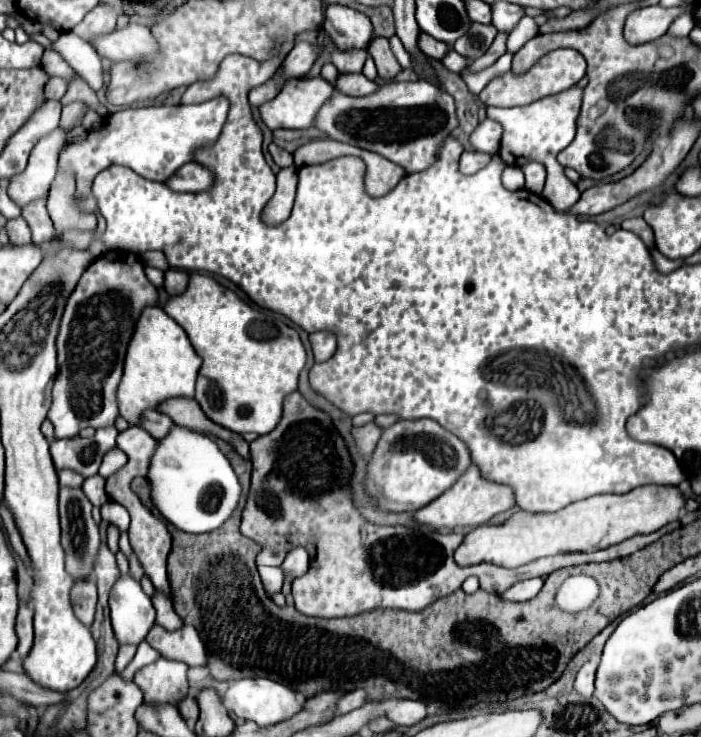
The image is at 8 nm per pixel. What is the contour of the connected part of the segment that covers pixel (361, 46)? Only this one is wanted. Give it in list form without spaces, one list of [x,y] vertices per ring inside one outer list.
[[[330,4],[326,10],[326,20],[322,24],[330,40],[338,50],[368,50],[374,38],[372,22],[348,6]]]

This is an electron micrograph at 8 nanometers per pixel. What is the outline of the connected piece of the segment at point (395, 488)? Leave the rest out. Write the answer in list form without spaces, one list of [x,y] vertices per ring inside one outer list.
[[[430,418],[398,420],[386,428],[368,464],[366,490],[386,512],[416,512],[448,490],[470,464],[468,446]]]

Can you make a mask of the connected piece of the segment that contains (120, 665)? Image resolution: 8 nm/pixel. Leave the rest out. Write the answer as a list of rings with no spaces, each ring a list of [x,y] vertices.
[[[124,644],[118,650],[118,658],[116,658],[116,672],[122,672],[126,668],[126,664],[134,658],[136,654],[136,646],[134,644]]]

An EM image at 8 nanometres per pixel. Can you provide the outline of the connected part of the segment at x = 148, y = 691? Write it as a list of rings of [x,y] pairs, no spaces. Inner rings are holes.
[[[160,656],[156,662],[140,668],[134,676],[134,682],[144,692],[144,702],[178,704],[184,694],[188,694],[186,670],[188,666],[184,662]]]

